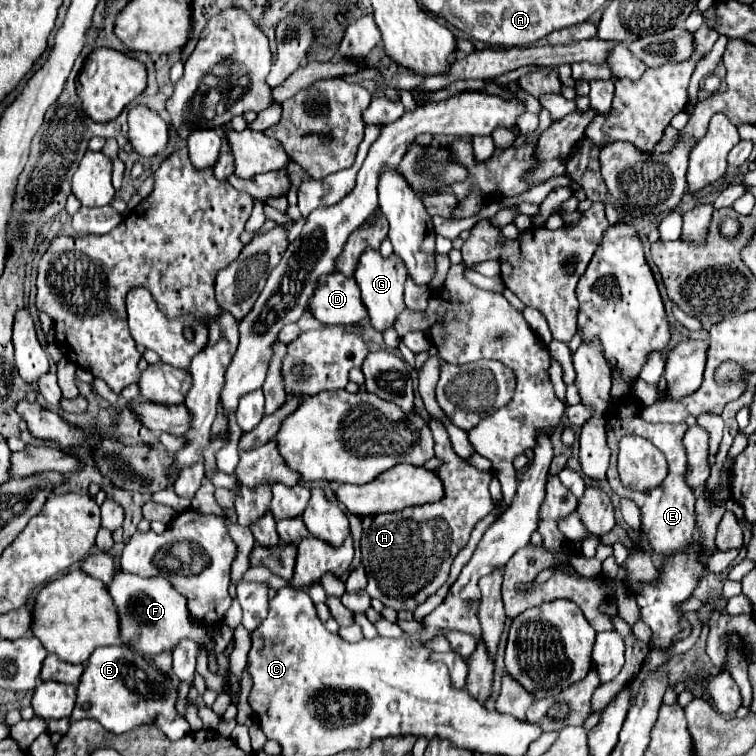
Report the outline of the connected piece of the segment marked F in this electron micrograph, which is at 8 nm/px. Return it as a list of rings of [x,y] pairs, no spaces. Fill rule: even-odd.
[[[119,571],[109,585],[109,593],[117,605],[121,617],[121,639],[129,643],[133,653],[151,659],[161,651],[173,649],[181,639],[189,637],[193,641],[209,641],[205,629],[193,629],[189,621],[189,611],[185,605],[185,597],[169,585],[163,577],[137,577],[125,571]]]

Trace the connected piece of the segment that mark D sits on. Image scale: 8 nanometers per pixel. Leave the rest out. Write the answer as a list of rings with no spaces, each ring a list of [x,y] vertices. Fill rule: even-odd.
[[[331,273],[319,281],[309,309],[323,325],[353,325],[367,319],[357,281],[341,273]]]

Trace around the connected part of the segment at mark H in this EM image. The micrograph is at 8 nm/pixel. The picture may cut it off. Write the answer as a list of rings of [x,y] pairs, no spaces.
[[[439,421],[429,423],[435,437],[435,455],[445,461],[435,473],[445,483],[445,497],[433,505],[409,507],[395,513],[381,513],[365,519],[361,553],[367,571],[367,587],[371,599],[379,599],[395,611],[415,609],[433,595],[449,577],[449,567],[455,555],[467,545],[475,523],[493,511],[489,483],[491,471],[479,471],[461,459],[449,441],[445,427]]]

